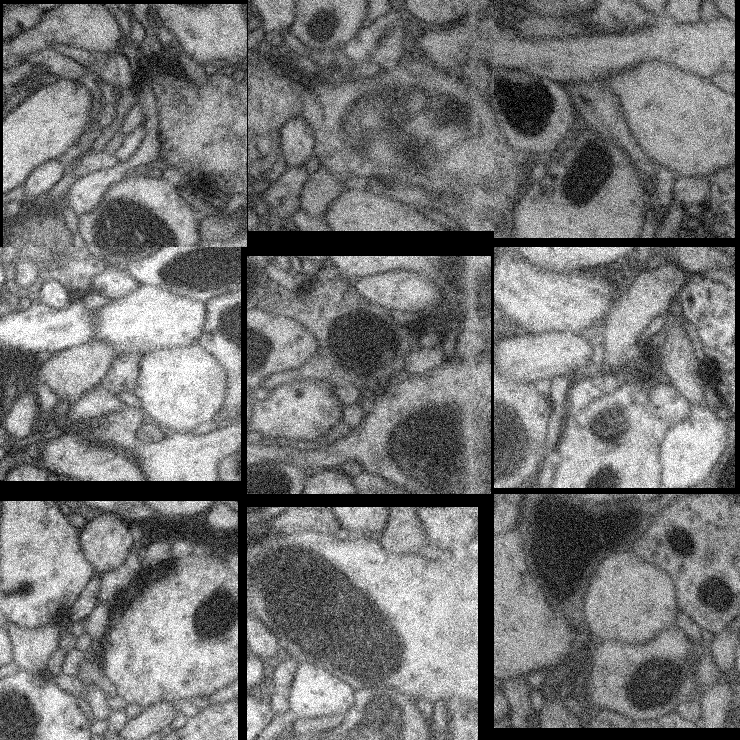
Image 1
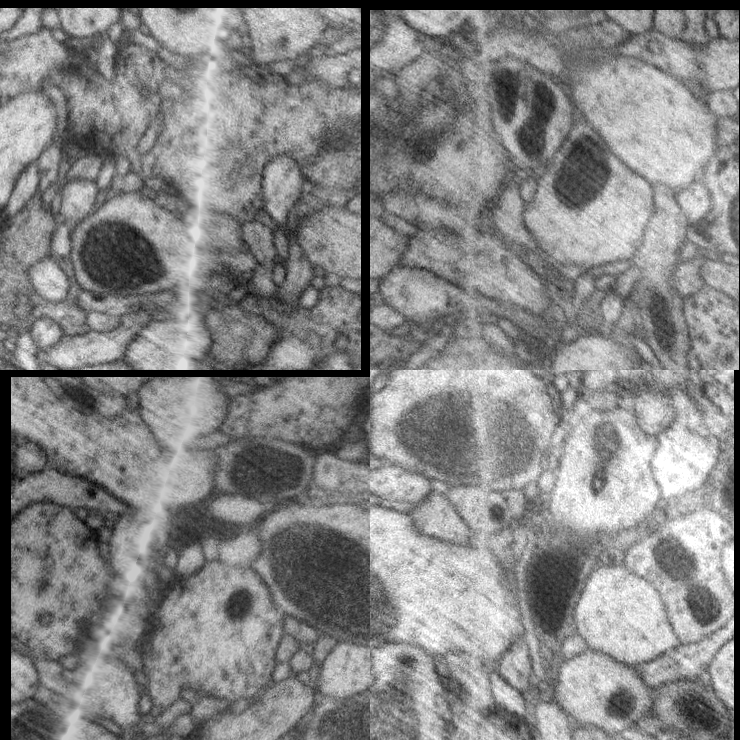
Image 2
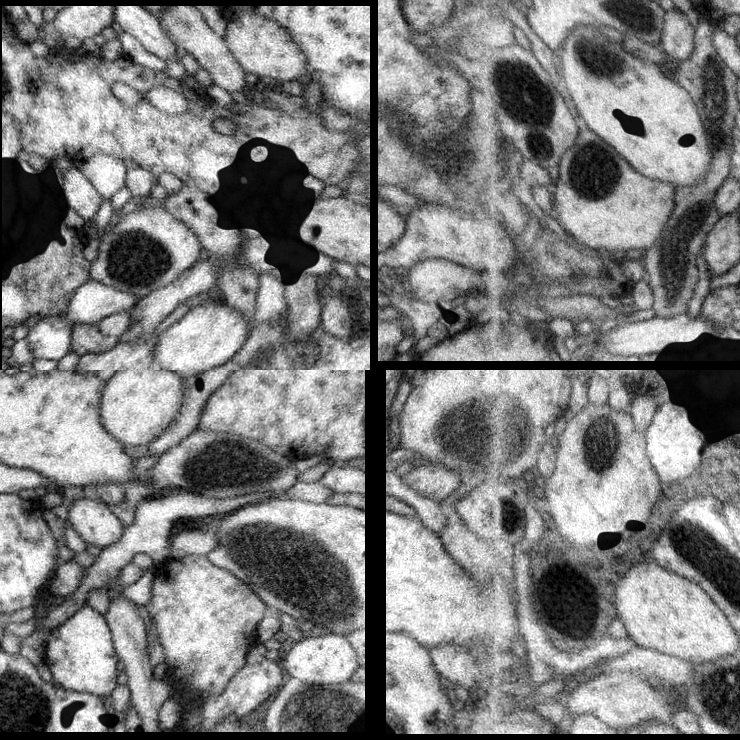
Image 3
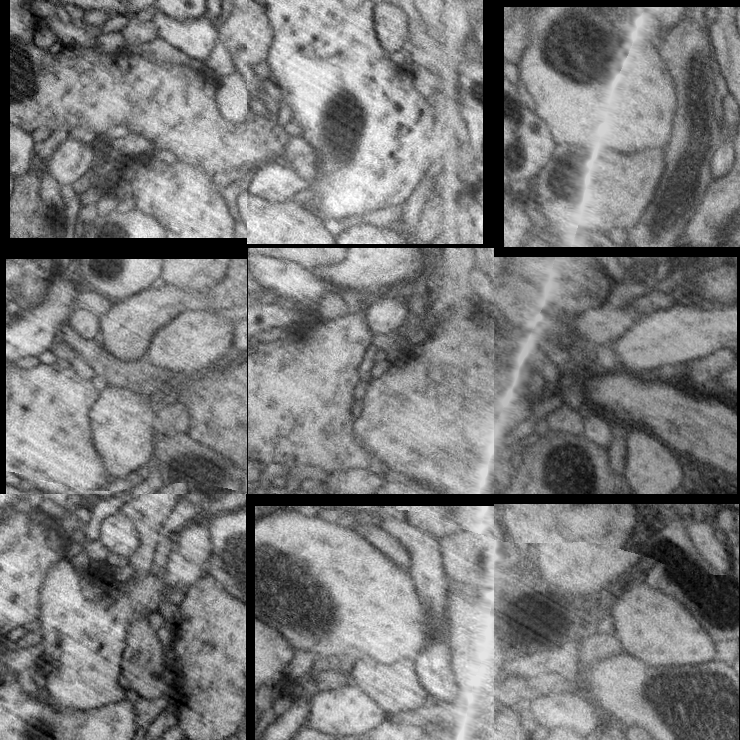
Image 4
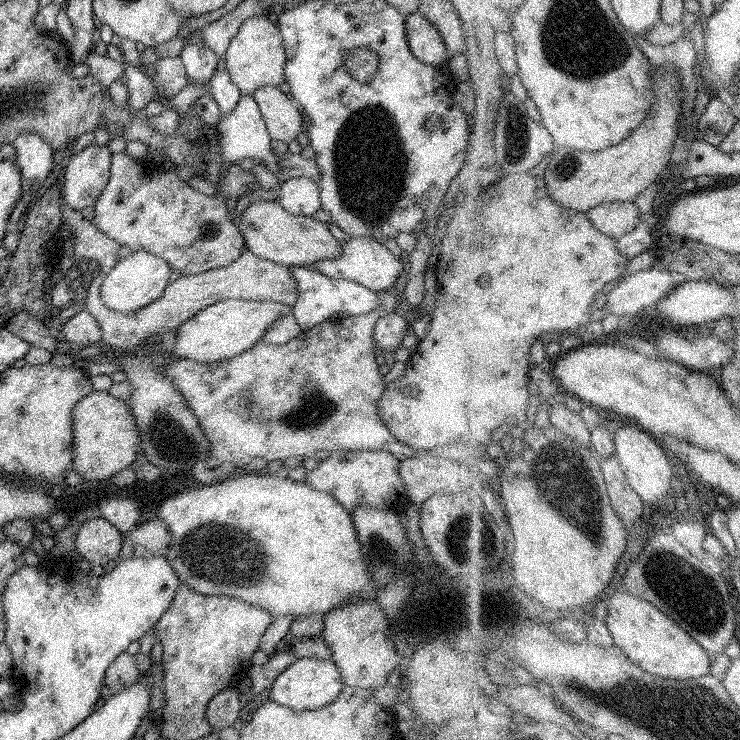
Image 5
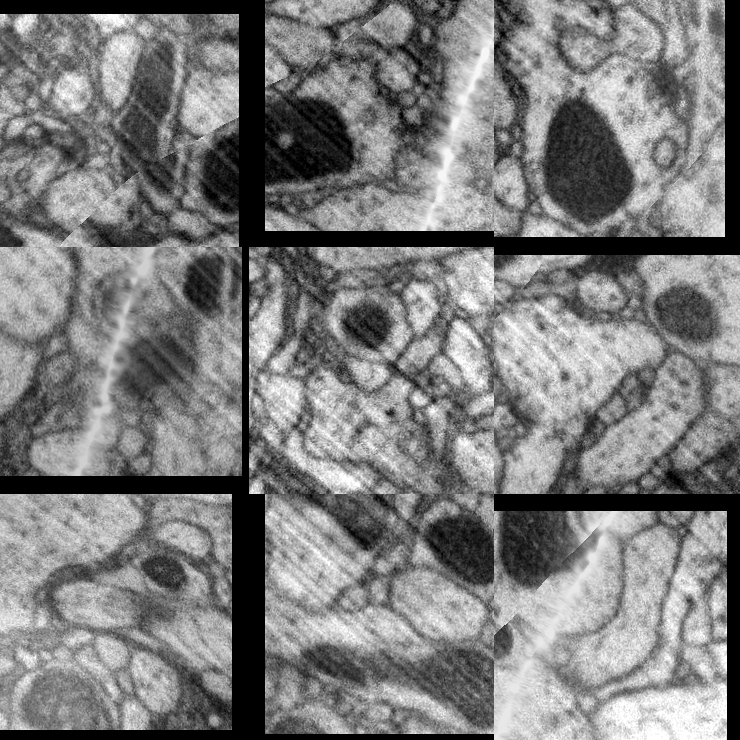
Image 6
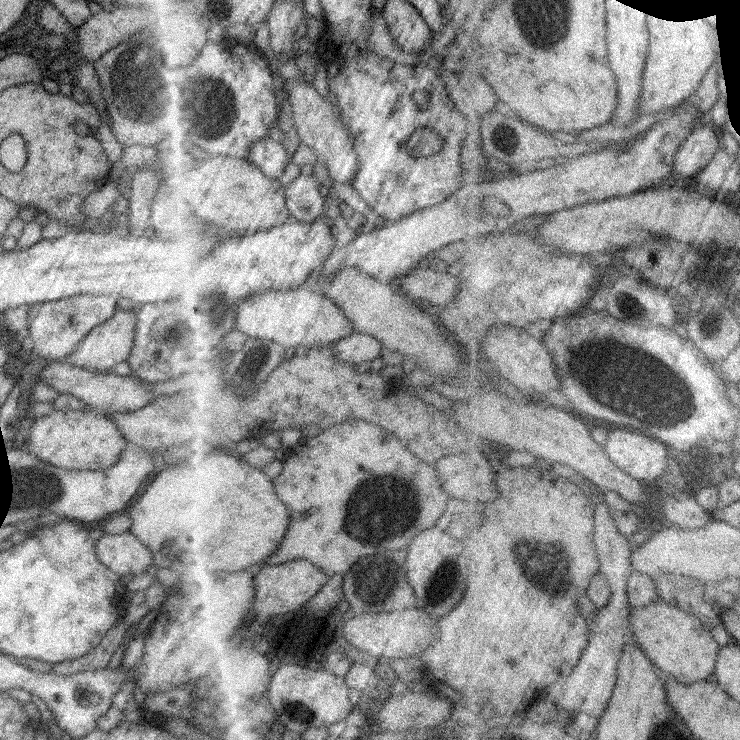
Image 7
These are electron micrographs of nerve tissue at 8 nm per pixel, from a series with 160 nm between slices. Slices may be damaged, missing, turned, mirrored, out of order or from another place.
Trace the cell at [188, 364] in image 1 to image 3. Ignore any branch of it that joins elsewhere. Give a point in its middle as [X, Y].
[140, 400]

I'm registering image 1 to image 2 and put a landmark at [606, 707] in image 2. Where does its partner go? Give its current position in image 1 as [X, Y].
[620, 696]

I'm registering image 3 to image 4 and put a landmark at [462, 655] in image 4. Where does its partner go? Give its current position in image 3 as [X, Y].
[460, 622]

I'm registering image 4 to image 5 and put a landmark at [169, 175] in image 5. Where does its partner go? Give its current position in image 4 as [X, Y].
[151, 150]

